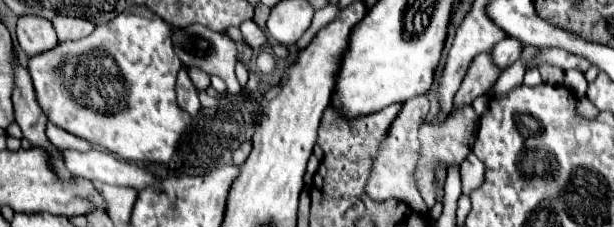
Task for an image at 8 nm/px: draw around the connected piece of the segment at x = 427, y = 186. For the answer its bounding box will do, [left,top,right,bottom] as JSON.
[415,105,477,207]

